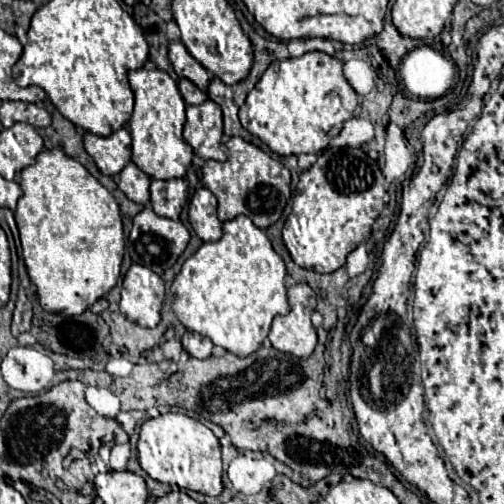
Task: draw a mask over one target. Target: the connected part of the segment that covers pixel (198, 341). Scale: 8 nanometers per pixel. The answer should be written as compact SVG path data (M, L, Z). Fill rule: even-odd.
M185 332L183 334L183 348L193 356L193 358L209 358L213 352L213 342L197 332Z

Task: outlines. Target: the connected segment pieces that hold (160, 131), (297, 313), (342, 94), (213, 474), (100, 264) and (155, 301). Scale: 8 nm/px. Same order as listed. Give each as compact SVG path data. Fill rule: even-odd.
M141 68L129 72L129 84L135 94L135 110L129 120L129 132L133 138L133 164L155 180L183 178L191 164L193 150L181 138L185 124L185 102L177 90L175 80L163 70Z
M293 284L287 290L287 296L289 296L291 312L287 316L273 318L269 340L271 340L273 348L283 352L283 354L291 354L297 358L309 358L311 352L315 350L315 344L317 344L317 334L315 334L315 328L311 324L311 312L315 310L315 292L307 284Z
M307 52L299 58L271 62L271 66L263 72L261 80L249 92L247 102L245 102L247 108L245 108L245 112L239 112L239 120L247 132L257 136L275 154L279 154L279 156L295 154L297 156L303 152L323 150L331 142L331 138L335 138L341 132L343 122L353 118L357 104L359 104L359 96L345 80L341 62L325 52Z
M167 412L157 418L145 420L139 432L137 454L141 468L157 482L179 486L185 490L195 490L207 496L219 496L223 492L219 440L207 426L181 412Z
M43 150L37 154L35 164L21 172L23 196L17 202L15 222L19 228L23 260L31 282L37 286L39 304L47 312L57 312L63 316L77 316L85 312L91 304L103 298L119 280L119 270L123 262L123 224L115 198L107 188L103 188L77 160L65 156L63 150Z
M133 264L121 288L121 312L143 328L155 328L161 320L161 306L165 298L163 280L149 268Z

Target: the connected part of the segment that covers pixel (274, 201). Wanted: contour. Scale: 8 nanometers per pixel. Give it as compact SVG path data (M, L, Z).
M233 136L225 144L225 148L225 162L207 160L203 166L203 184L219 200L219 220L225 222L239 214L245 214L257 228L269 228L281 218L283 208L287 206L287 200L291 196L289 170L279 160L273 160L269 154L265 154L261 148L245 142L241 136Z

